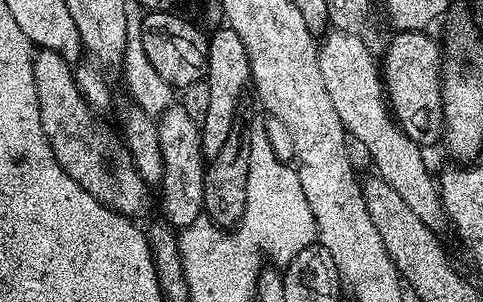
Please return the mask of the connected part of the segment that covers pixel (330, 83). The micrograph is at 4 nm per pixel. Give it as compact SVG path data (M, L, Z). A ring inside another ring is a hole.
M332 29L323 38L318 43L318 65L322 65L322 81L326 81L330 101L334 109L338 109L338 117L345 132L366 143L372 158L371 166L376 169L375 174L385 179L401 195L402 201L406 201L406 205L410 205L410 209L422 217L427 227L437 233L443 232L446 216L440 203L440 188L424 164L425 152L420 144L404 134L390 118L390 107L386 102L377 56L376 59L372 56L371 49L360 40L359 34L351 35Z

